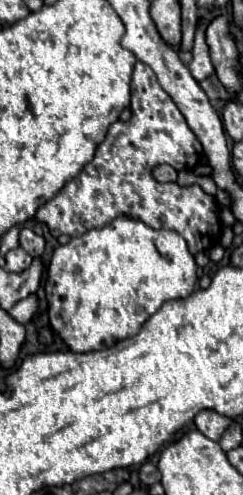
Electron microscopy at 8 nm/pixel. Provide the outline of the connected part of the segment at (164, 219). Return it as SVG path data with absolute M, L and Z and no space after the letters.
M141 61L135 63L131 77L131 113L129 121L117 121L109 127L105 141L95 151L95 159L51 201L41 205L35 219L45 223L53 237L75 237L89 229L109 225L113 219L125 215L139 219L153 229L177 231L187 241L193 255L213 247L223 229L217 217L215 199L203 193L199 185L179 187L177 183L157 183L151 177L151 171L161 163L175 169L195 167L201 157L201 145L173 99L161 89L151 67Z

